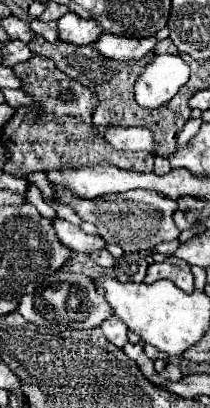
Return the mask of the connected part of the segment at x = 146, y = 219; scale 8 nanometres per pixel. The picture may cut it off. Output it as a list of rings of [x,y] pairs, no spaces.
[[[130,190],[122,194],[100,196],[96,200],[80,200],[70,192],[60,192],[56,200],[62,204],[70,204],[84,222],[92,222],[98,226],[100,236],[106,242],[118,244],[124,252],[148,250],[164,240],[176,240],[180,234],[172,220],[176,202],[170,198],[162,198],[162,194],[154,194],[154,190]]]

